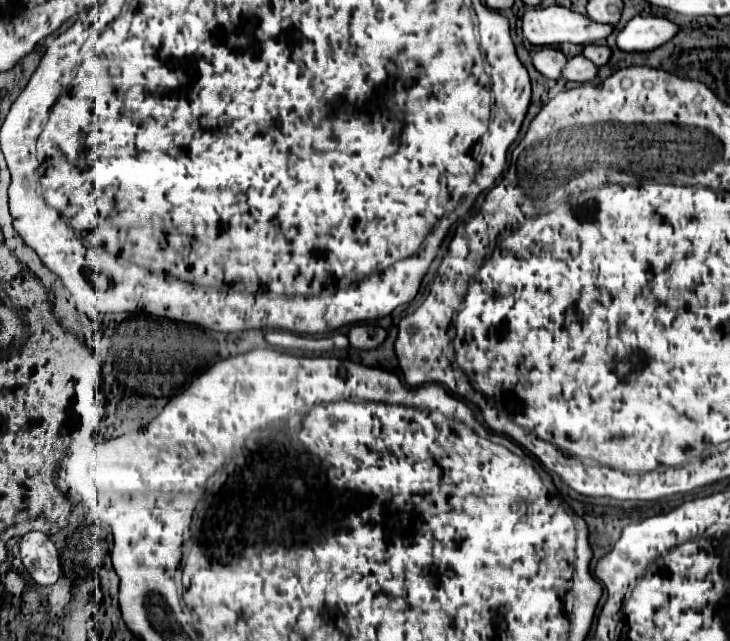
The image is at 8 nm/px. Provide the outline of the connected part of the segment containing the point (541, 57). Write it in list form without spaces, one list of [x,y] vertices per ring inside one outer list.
[[[543,47],[533,55],[533,65],[539,73],[543,73],[549,79],[559,79],[563,73],[563,67],[567,63],[567,57],[557,47]]]

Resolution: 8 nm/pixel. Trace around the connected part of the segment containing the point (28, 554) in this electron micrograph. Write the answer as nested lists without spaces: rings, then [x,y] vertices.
[[[31,531],[21,539],[21,559],[27,573],[39,585],[53,585],[61,575],[57,547],[41,531]]]

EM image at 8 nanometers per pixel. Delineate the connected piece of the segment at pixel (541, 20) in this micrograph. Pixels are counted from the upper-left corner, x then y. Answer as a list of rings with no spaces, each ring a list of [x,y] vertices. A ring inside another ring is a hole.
[[[557,5],[531,9],[523,17],[523,35],[533,45],[587,45],[609,37],[613,29],[615,25],[595,23],[587,15]]]

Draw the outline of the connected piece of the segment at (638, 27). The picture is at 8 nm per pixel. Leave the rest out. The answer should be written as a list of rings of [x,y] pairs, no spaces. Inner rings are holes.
[[[635,17],[617,35],[617,45],[629,53],[653,51],[679,33],[679,25],[663,17]]]

